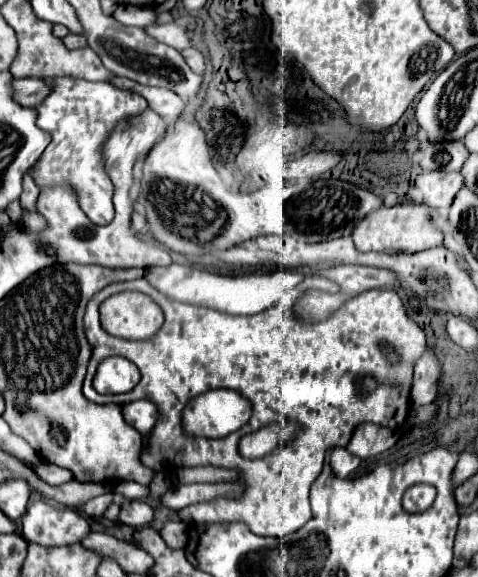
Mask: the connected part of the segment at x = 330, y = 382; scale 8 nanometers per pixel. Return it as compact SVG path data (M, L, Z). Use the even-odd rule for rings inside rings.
M144 277L134 281L120 281L106 285L92 301L88 303L88 309L84 313L84 333L88 337L88 343L92 345L92 357L88 361L88 373L84 379L84 397L92 403L130 403L136 399L148 399L156 403L158 407L158 421L148 437L148 445L142 449L140 461L142 465L158 471L166 463L174 463L178 467L198 467L198 465L212 465L212 467L224 467L224 469L236 469L240 473L238 485L242 483L244 491L240 497L228 499L228 497L216 497L206 503L194 503L178 511L178 517L184 523L226 523L226 521L244 521L256 535L264 537L288 537L290 533L298 531L308 519L310 519L310 503L308 503L308 491L310 485L316 481L316 477L322 473L324 467L324 455L326 449L334 447L346 447L352 433L362 423L374 423L378 427L388 427L392 431L398 431L407 423L410 413L410 387L413 383L413 365L421 357L426 348L426 335L424 329L412 321L406 315L406 307L398 293L394 289L370 289L364 293L358 293L356 297L348 299L338 311L334 311L326 321L304 325L292 315L292 301L294 297L300 297L304 289L326 289L330 293L336 293L340 287L332 285L326 277L304 277L304 281L292 289L292 297L284 299L285 302L277 302L273 307L250 317L236 317L226 315L208 307L188 305L180 301L172 301L164 297L158 289L154 289ZM126 289L138 289L146 295L150 295L164 311L164 325L156 333L156 337L150 337L148 341L122 341L118 337L108 335L106 331L100 331L98 321L98 305L104 301L104 295L114 295ZM379 342L390 344L401 356L400 365L388 365L382 357ZM110 355L122 355L130 359L134 365L140 367L142 383L126 393L126 395L100 395L92 387L94 367L98 357L110 357ZM360 373L370 373L378 381L378 387L372 393L362 393L356 385L356 377ZM210 389L232 389L242 393L252 403L252 417L244 429L238 429L230 437L224 439L202 439L202 437L186 437L182 431L182 409L186 403ZM284 421L296 421L298 431L296 435L286 443L280 445L274 453L264 455L260 459L244 459L238 453L238 441L254 433L270 423L284 423ZM194 441L196 447L184 447L184 443Z

